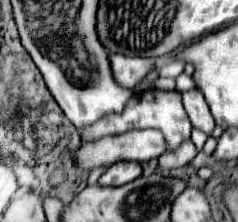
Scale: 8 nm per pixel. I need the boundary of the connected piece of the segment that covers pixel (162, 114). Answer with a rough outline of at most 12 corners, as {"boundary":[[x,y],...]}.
{"boundary":[[180,92],[132,94],[120,114],[80,132],[84,142],[156,128],[166,151],[190,140]]}

